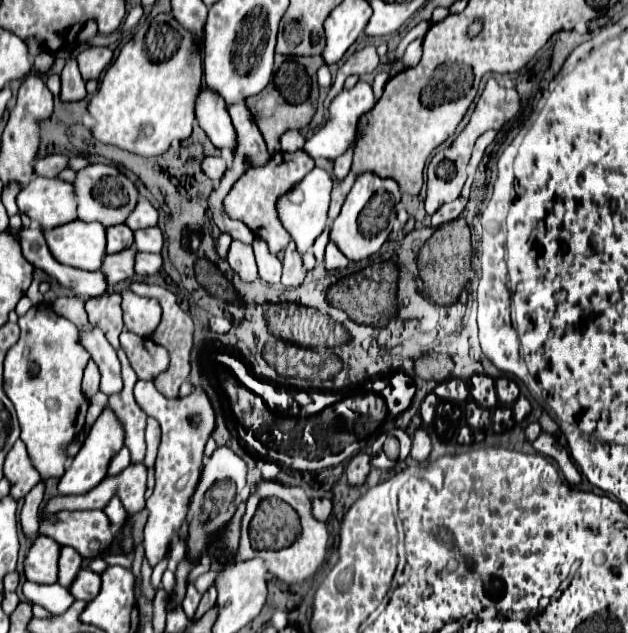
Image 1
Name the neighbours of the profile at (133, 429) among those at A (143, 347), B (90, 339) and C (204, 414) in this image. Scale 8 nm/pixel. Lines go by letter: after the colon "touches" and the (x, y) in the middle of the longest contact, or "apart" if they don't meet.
A: touches (129, 362)
B: touches (120, 374)
C: touches (135, 400)

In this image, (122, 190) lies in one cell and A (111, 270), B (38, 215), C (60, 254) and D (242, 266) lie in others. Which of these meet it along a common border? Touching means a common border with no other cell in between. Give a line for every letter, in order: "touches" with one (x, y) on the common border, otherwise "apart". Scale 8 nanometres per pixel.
A: apart
B: touches (75, 200)
C: touches (92, 221)
D: apart

